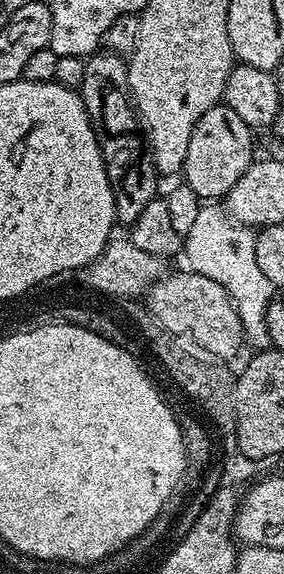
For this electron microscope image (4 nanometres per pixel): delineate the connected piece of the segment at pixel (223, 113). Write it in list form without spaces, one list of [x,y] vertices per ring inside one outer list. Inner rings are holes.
[[[219,103],[211,107],[211,111],[207,111],[207,115],[203,115],[199,123],[195,123],[195,131],[191,131],[191,143],[187,143],[187,159],[183,170],[184,184],[189,185],[191,191],[195,191],[195,195],[202,199],[224,198],[225,194],[231,191],[231,187],[239,183],[241,176],[248,171],[255,160],[253,137],[255,137],[254,130],[250,129],[247,123],[243,123],[243,119],[239,119],[239,115],[235,115],[235,111],[231,111],[229,105]]]

